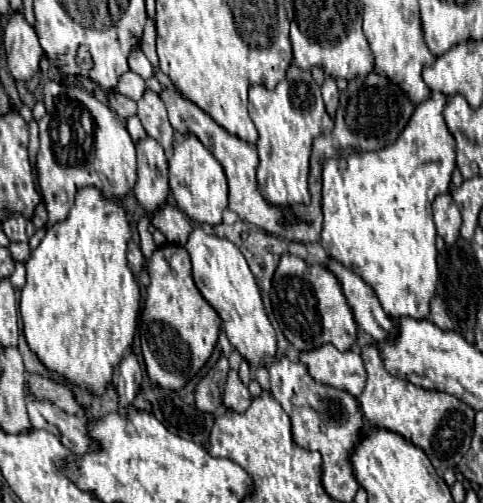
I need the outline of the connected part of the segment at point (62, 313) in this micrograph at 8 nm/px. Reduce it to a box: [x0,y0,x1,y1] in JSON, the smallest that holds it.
[19,187,141,393]

